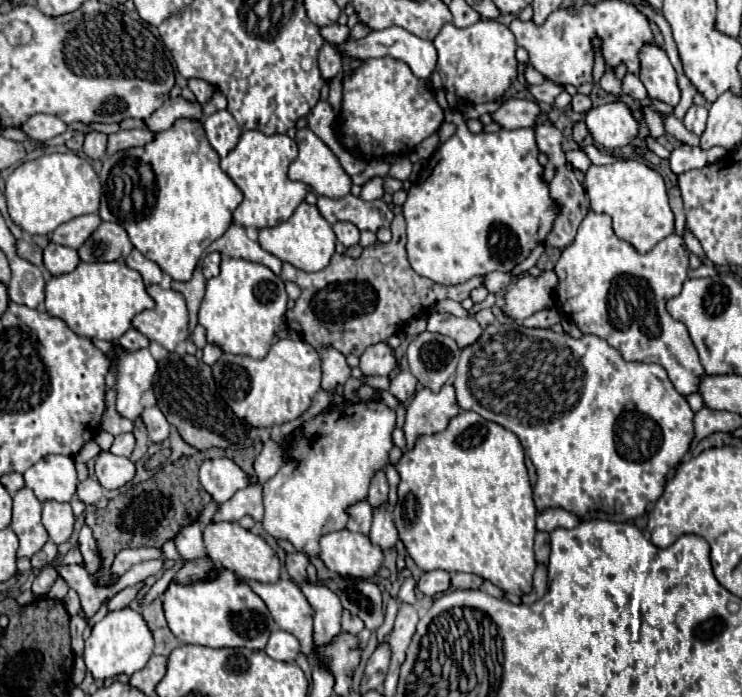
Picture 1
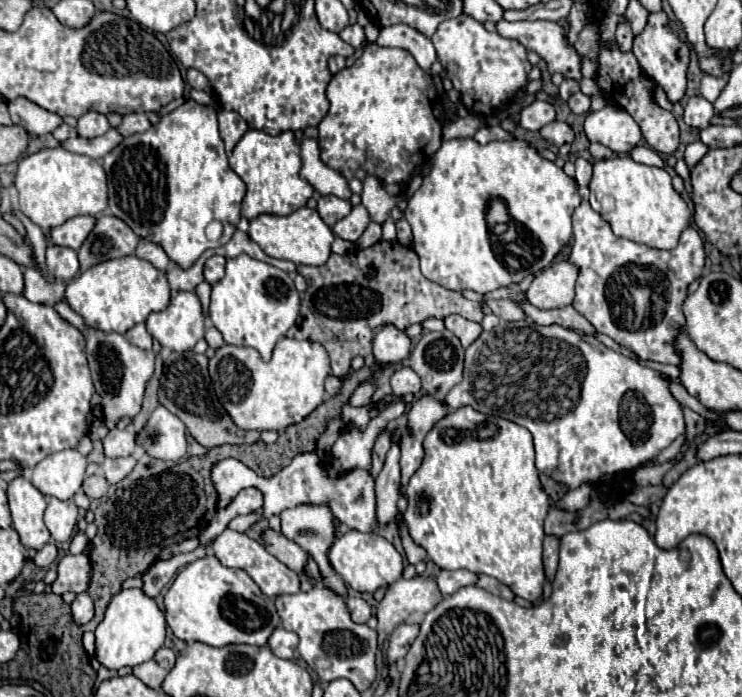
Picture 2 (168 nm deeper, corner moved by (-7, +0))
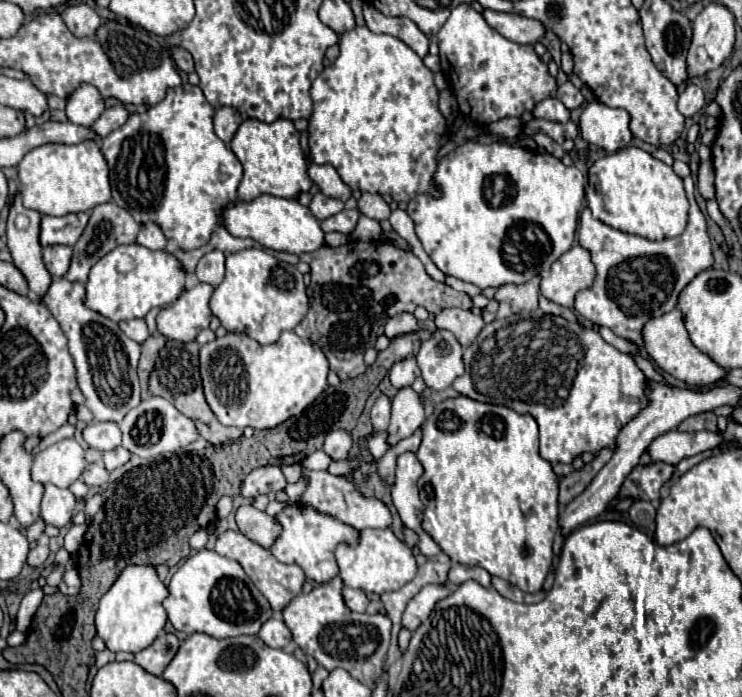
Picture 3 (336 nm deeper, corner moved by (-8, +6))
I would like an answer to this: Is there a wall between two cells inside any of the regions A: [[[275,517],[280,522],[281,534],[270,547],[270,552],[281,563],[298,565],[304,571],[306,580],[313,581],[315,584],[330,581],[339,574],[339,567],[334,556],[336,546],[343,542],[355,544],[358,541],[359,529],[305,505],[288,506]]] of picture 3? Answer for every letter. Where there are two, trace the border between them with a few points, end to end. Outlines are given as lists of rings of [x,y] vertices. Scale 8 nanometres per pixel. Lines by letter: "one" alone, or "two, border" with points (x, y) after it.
A: one

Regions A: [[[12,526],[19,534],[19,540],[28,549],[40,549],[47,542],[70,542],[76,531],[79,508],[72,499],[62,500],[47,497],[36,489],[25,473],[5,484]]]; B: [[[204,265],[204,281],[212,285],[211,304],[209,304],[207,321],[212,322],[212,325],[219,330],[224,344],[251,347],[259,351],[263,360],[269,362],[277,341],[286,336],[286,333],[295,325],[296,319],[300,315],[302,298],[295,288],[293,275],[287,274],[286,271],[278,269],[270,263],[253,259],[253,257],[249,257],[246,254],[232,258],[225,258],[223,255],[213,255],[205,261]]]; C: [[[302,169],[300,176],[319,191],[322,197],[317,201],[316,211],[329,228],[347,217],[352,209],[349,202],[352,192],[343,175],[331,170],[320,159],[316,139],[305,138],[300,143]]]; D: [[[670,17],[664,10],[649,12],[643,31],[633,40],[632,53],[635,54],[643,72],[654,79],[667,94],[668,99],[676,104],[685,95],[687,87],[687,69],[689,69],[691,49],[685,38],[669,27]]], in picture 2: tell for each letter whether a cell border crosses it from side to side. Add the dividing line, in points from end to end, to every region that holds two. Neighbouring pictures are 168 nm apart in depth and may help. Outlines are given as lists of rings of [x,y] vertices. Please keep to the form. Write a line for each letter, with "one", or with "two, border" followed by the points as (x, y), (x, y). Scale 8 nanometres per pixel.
A: two, border (48, 497), (43, 511), (43, 521), (51, 540)
B: two, border (226, 258), (225, 272), (212, 286)
C: two, border (322, 196), (333, 194), (348, 200)
D: one

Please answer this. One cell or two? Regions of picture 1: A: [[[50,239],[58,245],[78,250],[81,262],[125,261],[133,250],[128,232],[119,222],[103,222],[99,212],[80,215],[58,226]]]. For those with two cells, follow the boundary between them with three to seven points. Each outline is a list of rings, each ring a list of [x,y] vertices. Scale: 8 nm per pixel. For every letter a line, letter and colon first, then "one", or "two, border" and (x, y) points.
A: two, border (102, 221), (91, 235), (79, 249)

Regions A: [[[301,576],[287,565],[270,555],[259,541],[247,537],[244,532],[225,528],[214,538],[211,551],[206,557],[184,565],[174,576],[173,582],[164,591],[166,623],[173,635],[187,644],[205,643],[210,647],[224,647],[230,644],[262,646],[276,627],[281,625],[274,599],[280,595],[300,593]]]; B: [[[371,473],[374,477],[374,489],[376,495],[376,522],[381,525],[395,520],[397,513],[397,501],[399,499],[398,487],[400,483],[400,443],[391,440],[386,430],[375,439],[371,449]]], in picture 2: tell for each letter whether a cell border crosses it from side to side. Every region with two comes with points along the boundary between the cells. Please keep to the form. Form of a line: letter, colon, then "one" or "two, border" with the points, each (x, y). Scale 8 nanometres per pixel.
A: two, border (212, 551), (214, 556), (225, 566), (240, 568), (264, 594), (273, 600)
B: two, border (391, 440), (382, 466), (375, 477)

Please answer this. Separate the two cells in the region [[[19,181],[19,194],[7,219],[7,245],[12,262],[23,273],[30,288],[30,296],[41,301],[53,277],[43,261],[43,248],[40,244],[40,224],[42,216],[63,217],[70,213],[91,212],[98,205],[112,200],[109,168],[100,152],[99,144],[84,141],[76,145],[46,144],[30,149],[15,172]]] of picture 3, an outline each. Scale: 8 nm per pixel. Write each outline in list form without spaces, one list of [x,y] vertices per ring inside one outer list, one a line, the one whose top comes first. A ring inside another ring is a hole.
[[[94,141],[76,145],[39,145],[24,154],[15,169],[17,171],[15,179],[19,181],[19,194],[24,206],[42,216],[90,213],[98,205],[112,200],[107,161],[100,152],[99,144]]]
[[[17,194],[13,205],[10,206],[10,214],[7,219],[7,245],[12,255],[12,262],[23,273],[30,288],[30,296],[34,300],[41,301],[48,287],[52,284],[53,277],[46,269],[43,261],[43,248],[40,244],[40,224],[42,215],[34,209],[24,206],[21,194]]]

